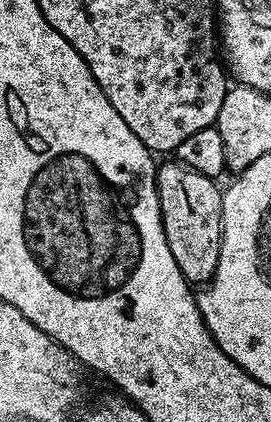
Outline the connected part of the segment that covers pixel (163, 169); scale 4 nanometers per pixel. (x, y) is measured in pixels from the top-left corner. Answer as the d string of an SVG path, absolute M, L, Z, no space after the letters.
M160 163L155 174L163 229L181 274L188 284L195 286L198 280L210 281L221 258L223 192L212 177L197 174L197 170L186 168L184 164L170 163Z

